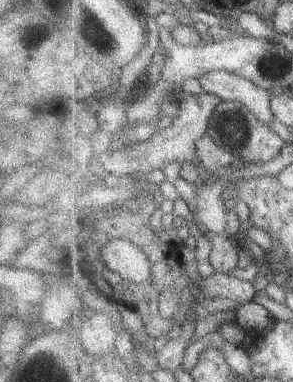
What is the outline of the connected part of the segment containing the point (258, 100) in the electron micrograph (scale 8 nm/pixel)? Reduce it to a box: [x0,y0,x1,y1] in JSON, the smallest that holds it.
[198,71,272,124]

